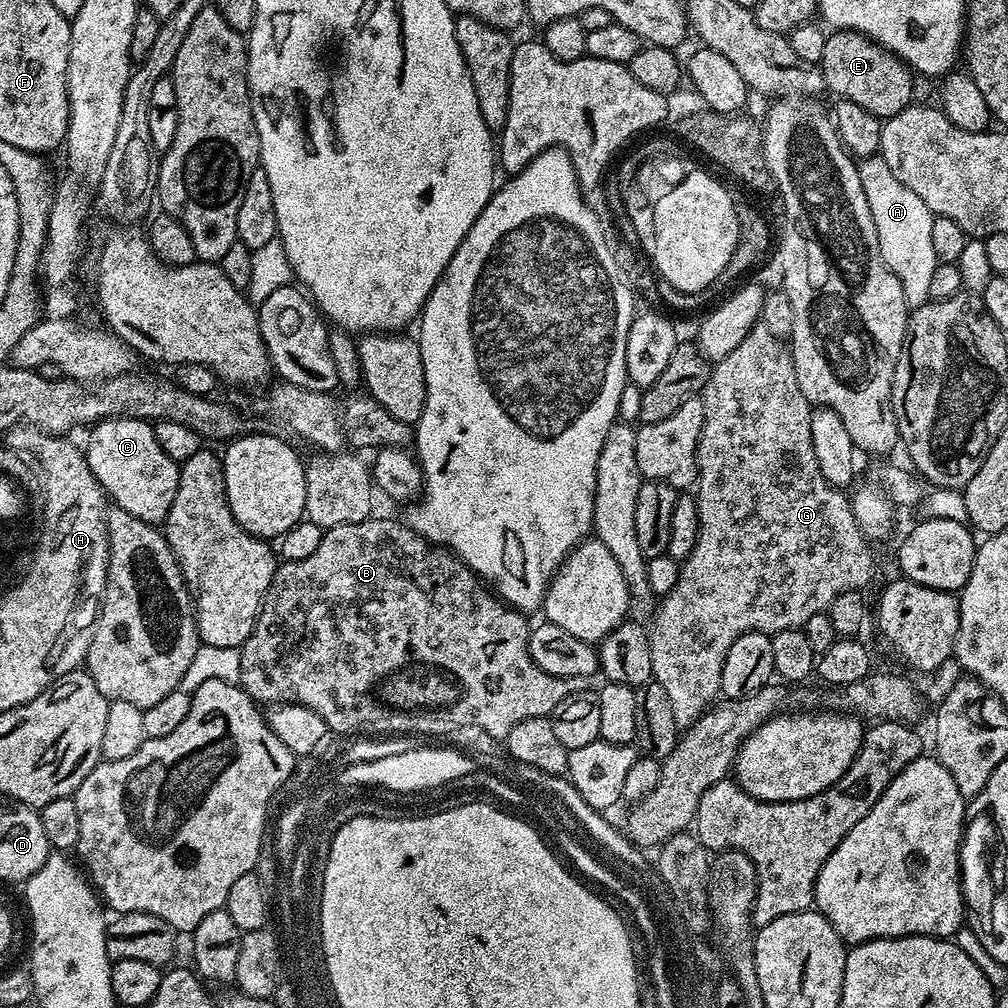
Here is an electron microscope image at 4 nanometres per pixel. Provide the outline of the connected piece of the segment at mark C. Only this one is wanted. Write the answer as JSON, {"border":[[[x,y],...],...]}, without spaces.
{"border":[[[113,418],[99,421],[89,432],[92,433],[86,443],[88,465],[111,503],[134,514],[134,518],[142,522],[163,525],[178,490],[180,465],[171,460],[162,446],[158,446],[152,424],[146,420]]]}

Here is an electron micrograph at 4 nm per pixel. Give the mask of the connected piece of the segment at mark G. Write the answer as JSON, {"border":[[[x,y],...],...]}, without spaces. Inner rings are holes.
{"border":[[[757,322],[752,329],[726,354],[726,358],[715,361],[710,372],[710,379],[704,385],[702,393],[704,401],[704,425],[696,451],[696,471],[698,483],[694,488],[696,509],[700,519],[700,533],[694,550],[682,561],[680,577],[670,590],[659,601],[660,609],[650,623],[648,641],[650,642],[650,662],[654,680],[666,690],[667,697],[673,704],[674,718],[680,726],[691,726],[697,718],[709,707],[717,703],[721,695],[722,666],[726,662],[726,654],[730,654],[730,646],[742,634],[747,632],[781,632],[787,628],[803,629],[804,624],[814,618],[814,614],[827,612],[828,607],[844,592],[867,589],[872,580],[872,552],[868,549],[869,541],[860,530],[860,523],[852,513],[851,499],[841,489],[832,488],[826,478],[822,478],[822,470],[818,470],[818,458],[814,458],[814,441],[810,439],[810,418],[812,408],[808,399],[802,394],[798,386],[798,378],[794,370],[792,353],[789,345],[783,339],[770,334],[770,331],[761,322]]]}

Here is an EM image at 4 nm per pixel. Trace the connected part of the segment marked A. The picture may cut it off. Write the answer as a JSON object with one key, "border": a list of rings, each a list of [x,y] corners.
{"border":[[[880,155],[869,156],[859,161],[860,177],[862,178],[862,190],[866,194],[866,202],[870,202],[870,214],[874,218],[874,230],[878,234],[878,246],[880,257],[902,282],[902,294],[906,298],[909,309],[920,308],[927,304],[930,294],[930,281],[937,266],[934,246],[930,242],[930,222],[933,213],[898,178],[894,178],[894,172],[890,166],[886,166]]]}

